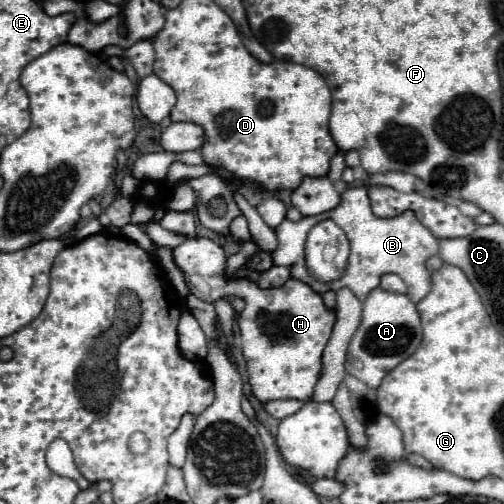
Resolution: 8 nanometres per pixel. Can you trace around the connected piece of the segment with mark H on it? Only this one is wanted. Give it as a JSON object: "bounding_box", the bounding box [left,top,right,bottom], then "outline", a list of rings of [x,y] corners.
{"bounding_box":[173,237,335,405],"outline":[[[191,237],[183,245],[175,247],[173,253],[175,253],[177,265],[185,271],[185,279],[195,297],[199,297],[201,301],[207,301],[207,303],[215,303],[215,301],[227,299],[227,297],[239,297],[245,301],[245,309],[239,315],[241,349],[243,349],[243,357],[247,363],[251,393],[259,399],[259,403],[267,405],[269,401],[275,401],[275,399],[309,401],[313,397],[313,389],[321,377],[323,349],[325,349],[325,345],[331,337],[331,329],[335,325],[335,311],[323,303],[321,295],[315,293],[307,283],[293,279],[293,277],[287,279],[283,285],[269,287],[269,289],[259,287],[259,283],[251,277],[227,277],[227,271],[225,271],[227,255],[225,255],[223,247],[209,237]]]}

